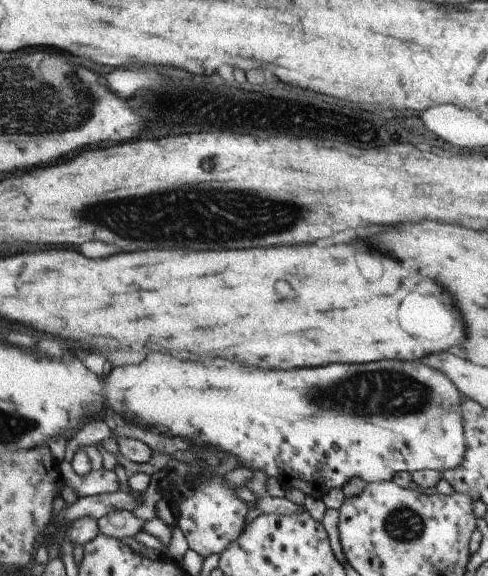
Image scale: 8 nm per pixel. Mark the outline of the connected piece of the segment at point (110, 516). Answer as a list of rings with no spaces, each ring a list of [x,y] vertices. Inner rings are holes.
[[[117,509],[100,516],[97,522],[99,533],[121,540],[135,536],[146,520],[135,517],[131,511]]]

